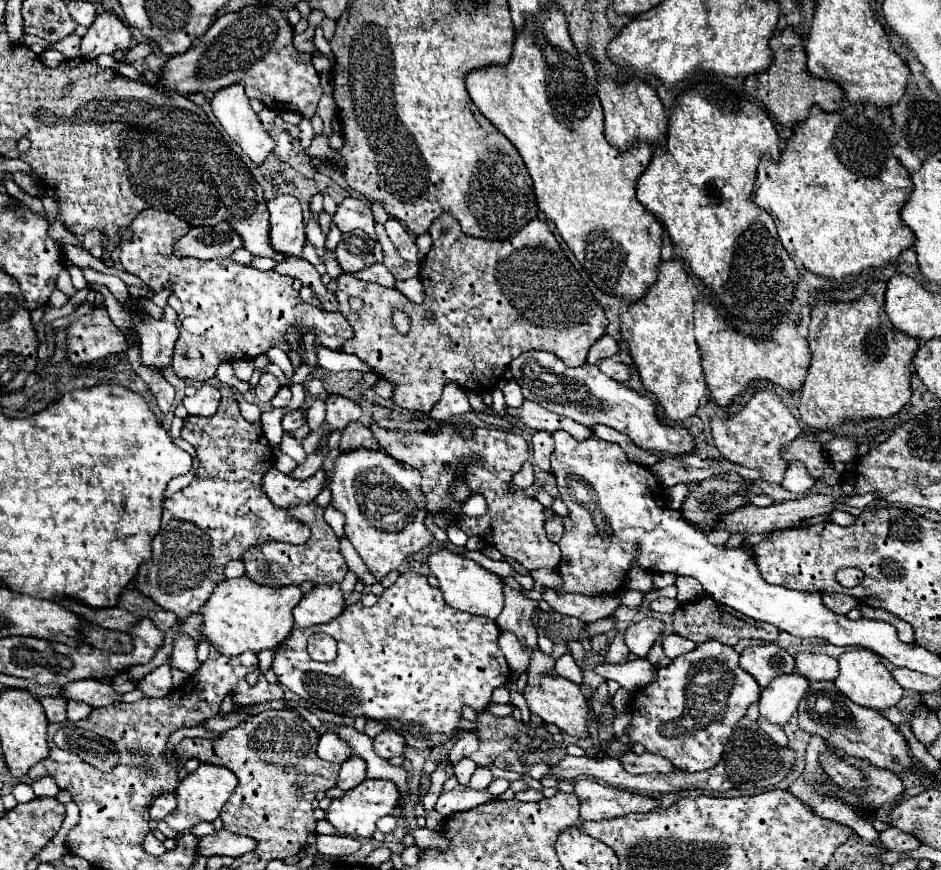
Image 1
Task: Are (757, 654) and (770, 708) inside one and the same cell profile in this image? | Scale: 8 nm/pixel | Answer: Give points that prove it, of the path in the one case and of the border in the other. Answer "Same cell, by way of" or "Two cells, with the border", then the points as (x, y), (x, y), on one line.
Two cells, with the border (762, 689), (766, 688), (775, 676), (792, 674), (795, 672)

